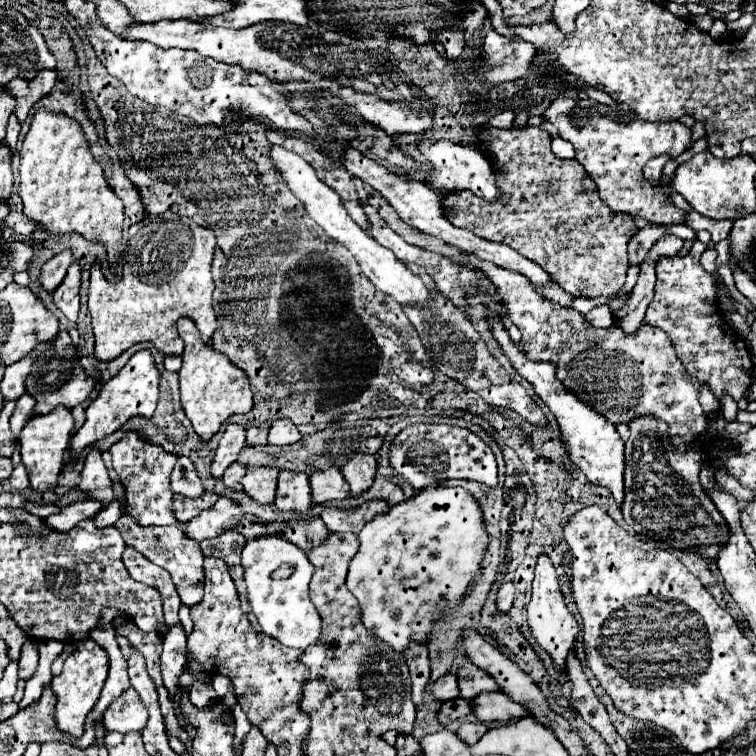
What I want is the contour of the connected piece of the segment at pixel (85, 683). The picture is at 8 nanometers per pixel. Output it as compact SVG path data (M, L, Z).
M91 638L79 642L71 656L63 664L63 672L51 680L51 686L55 688L57 694L57 706L55 706L55 720L57 728L71 734L71 736L81 736L83 734L83 724L87 714L93 710L95 702L99 700L101 688L105 684L109 670L109 658L107 652Z

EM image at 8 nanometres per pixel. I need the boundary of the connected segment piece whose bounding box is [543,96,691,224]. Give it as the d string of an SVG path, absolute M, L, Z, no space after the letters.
M557 98L543 112L543 120L557 126L559 136L573 144L577 162L587 170L599 188L601 200L613 210L631 216L643 216L655 224L683 222L685 212L667 200L661 186L651 186L643 178L643 166L661 154L677 158L691 146L691 130L681 122L645 122L641 118L629 120L633 112L619 104L619 112L591 100L591 98Z

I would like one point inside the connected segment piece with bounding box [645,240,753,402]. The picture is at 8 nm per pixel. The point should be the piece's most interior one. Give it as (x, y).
(685, 303)

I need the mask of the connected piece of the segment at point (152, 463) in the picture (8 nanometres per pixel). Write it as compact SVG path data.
M127 432L121 442L111 446L113 468L121 478L127 498L127 514L135 518L139 526L177 526L183 528L183 522L177 522L171 514L171 468L177 462L175 454L165 452L161 446L143 442L137 432Z

